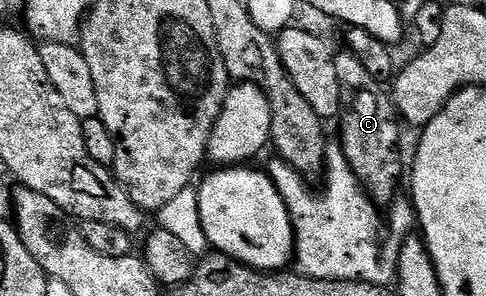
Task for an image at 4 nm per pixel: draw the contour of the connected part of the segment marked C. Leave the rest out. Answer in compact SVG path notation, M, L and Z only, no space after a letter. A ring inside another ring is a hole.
M347 51L334 56L334 71L338 71L338 91L340 92L340 150L346 155L346 163L360 180L360 186L368 198L378 207L391 206L397 200L396 188L400 176L405 176L406 165L400 162L400 129L396 106L391 96L382 90L381 82L370 75L370 71L360 59Z

